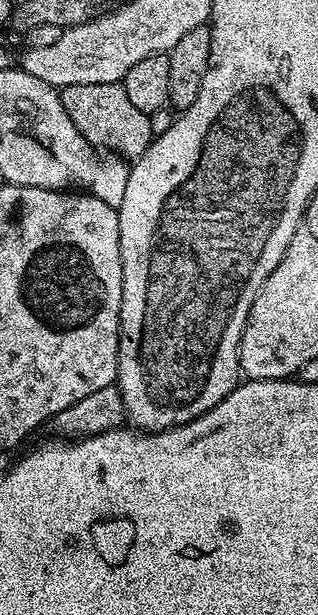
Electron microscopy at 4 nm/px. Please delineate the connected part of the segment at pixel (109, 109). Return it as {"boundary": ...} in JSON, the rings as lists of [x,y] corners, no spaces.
{"boundary":[[[91,82],[87,86],[67,86],[60,89],[60,94],[63,110],[67,110],[67,118],[75,122],[75,130],[79,130],[79,134],[83,134],[83,138],[92,144],[94,149],[106,148],[106,153],[116,154],[122,158],[136,158],[143,155],[153,143],[155,137],[151,130],[149,113],[139,110],[133,105],[131,98],[127,98],[124,83]]]}

